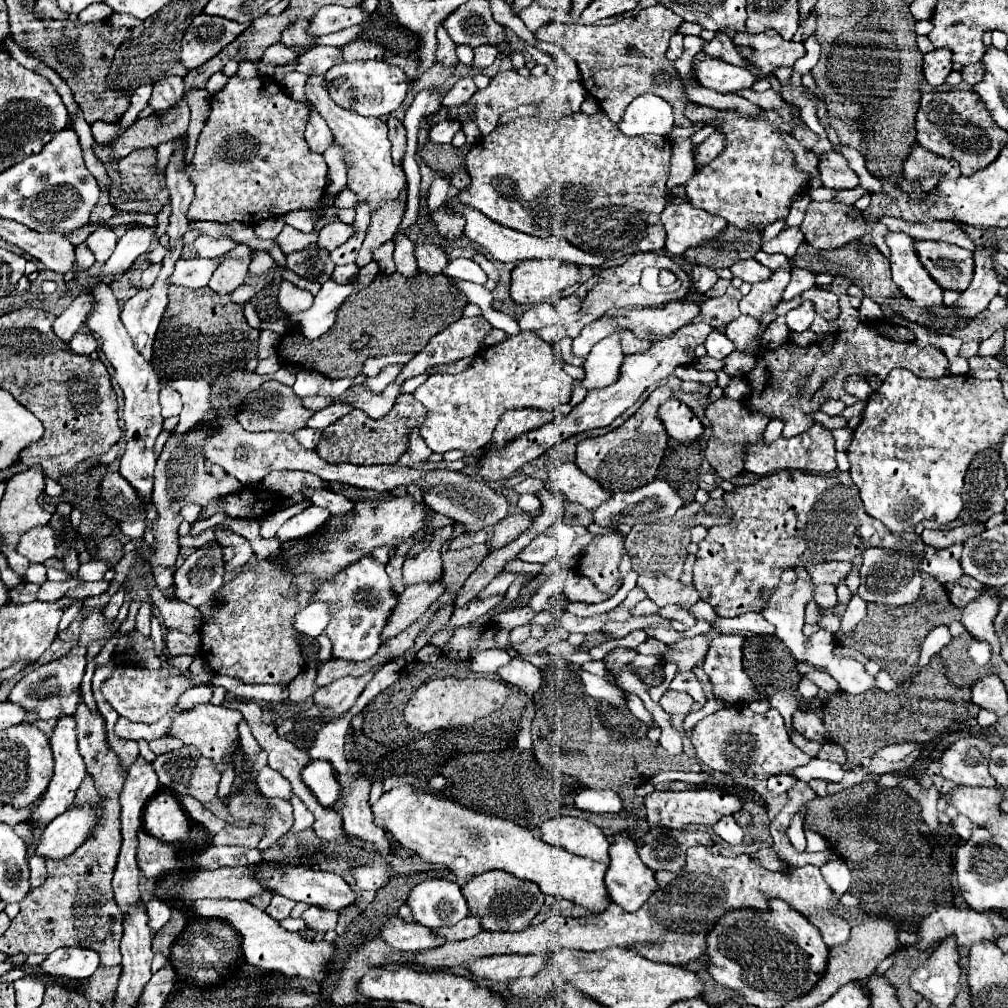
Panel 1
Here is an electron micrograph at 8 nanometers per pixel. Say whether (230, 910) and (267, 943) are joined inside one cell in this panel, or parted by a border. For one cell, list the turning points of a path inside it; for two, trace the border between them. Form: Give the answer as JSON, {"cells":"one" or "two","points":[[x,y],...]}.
{"cells":"one","points":[[254,924]]}

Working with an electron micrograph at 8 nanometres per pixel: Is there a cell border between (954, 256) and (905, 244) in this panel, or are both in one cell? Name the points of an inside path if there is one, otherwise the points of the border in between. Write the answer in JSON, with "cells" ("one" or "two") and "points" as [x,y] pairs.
{"cells":"two","points":[[917,242],[915,243],[916,254],[919,254],[920,262],[923,263],[923,267],[927,269],[927,271],[931,274],[931,277],[935,280]]}

